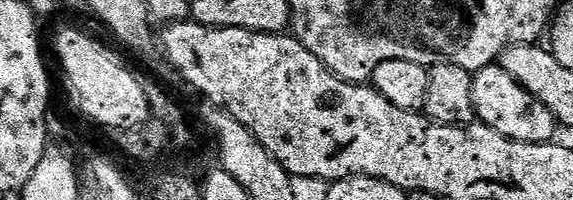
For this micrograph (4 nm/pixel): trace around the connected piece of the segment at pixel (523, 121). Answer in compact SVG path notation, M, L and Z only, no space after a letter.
M502 64L486 65L484 69L474 70L471 82L473 83L475 116L482 124L497 131L497 135L503 135L510 141L520 141L530 145L546 145L554 138L551 136L554 135L555 129L557 130L557 122L553 111L549 111L549 107L545 107L545 103L541 103L538 97L525 91L525 87L521 87L521 83L517 83L517 79L513 79L513 75L509 75L509 71L505 71Z

